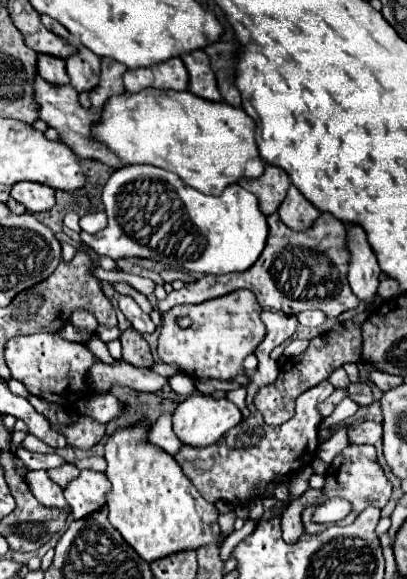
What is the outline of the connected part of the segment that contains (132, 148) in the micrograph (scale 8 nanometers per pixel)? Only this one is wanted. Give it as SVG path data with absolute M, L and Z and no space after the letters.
M147 87L139 93L113 95L105 101L103 113L91 127L91 135L109 147L109 151L113 151L123 163L147 163L173 171L189 187L207 195L221 195L227 185L237 183L241 177L259 177L265 169L265 161L255 143L255 121L243 109L235 109L221 101L207 101L189 91Z

